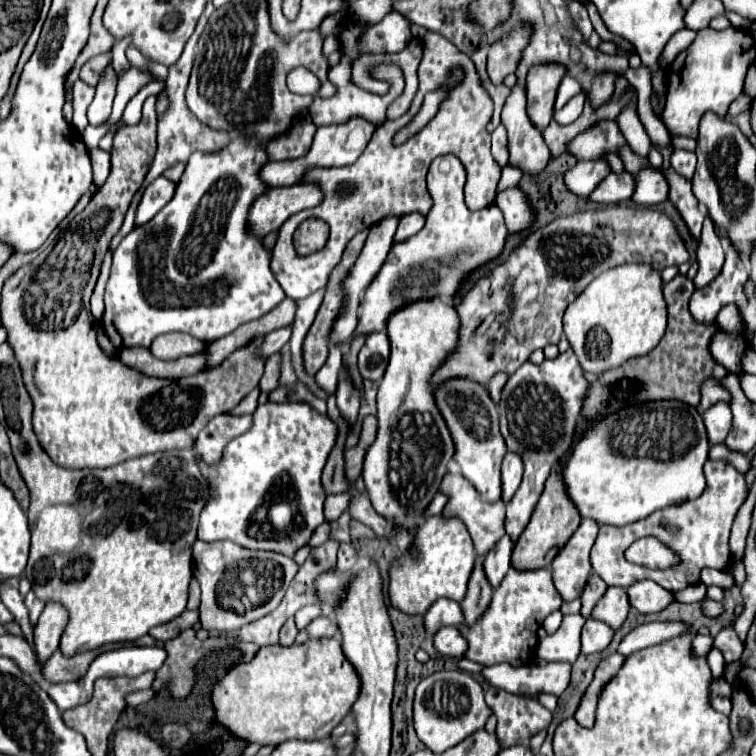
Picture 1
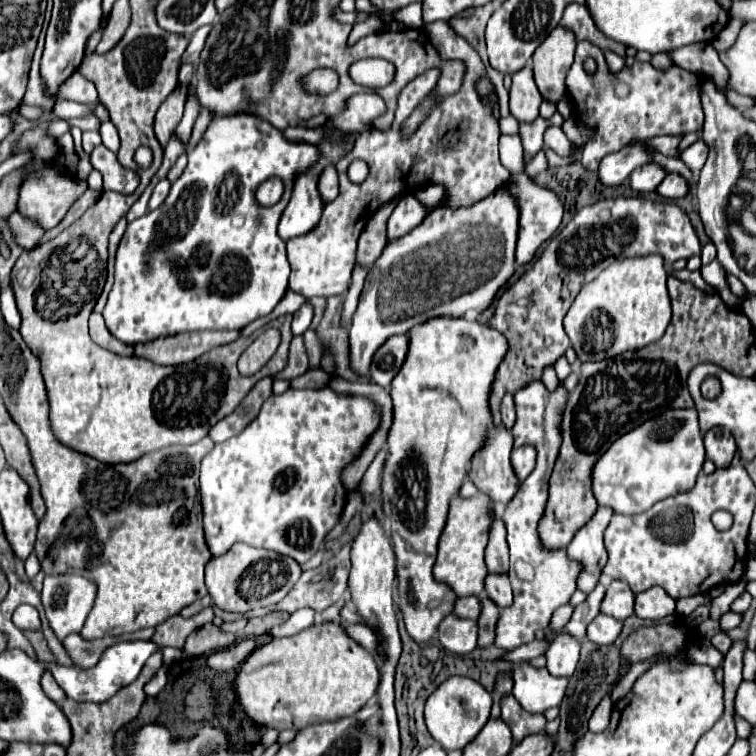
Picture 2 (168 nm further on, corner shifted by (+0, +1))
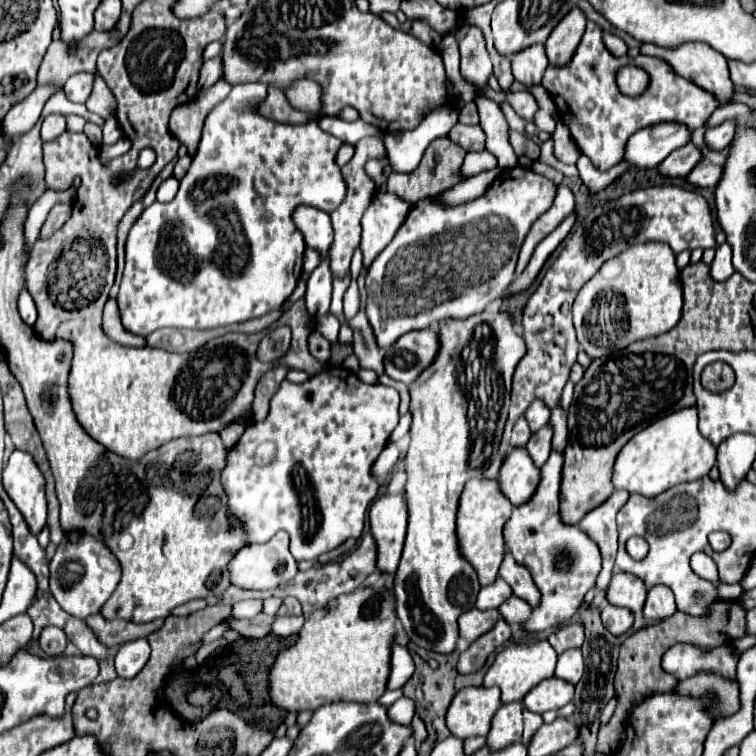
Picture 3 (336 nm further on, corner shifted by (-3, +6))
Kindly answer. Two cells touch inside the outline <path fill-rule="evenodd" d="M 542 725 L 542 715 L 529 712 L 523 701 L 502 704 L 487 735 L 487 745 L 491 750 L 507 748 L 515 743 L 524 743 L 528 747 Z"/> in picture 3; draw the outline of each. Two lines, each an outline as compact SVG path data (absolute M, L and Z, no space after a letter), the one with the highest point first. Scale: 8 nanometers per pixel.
M523 701L500 705L487 735L487 745L491 750L500 750L510 744L521 743L523 710Z
M523 710L523 736L521 743L524 743L526 747L530 744L534 734L543 725L542 715L535 712L529 712L529 710Z

